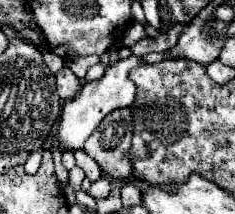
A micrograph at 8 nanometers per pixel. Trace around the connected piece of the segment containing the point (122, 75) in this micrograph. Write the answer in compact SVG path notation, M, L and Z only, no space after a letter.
M129 56L125 60L119 60L115 62L113 66L107 68L105 76L97 82L87 82L73 100L65 102L63 110L61 110L61 120L59 120L59 128L57 128L57 138L59 138L59 144L63 146L63 150L69 150L69 152L75 152L75 150L81 150L85 140L93 134L93 130L101 124L101 120L117 110L117 108L127 108L133 104L135 100L135 84L129 80L129 70L139 66L139 64L145 64L141 58L137 56Z

